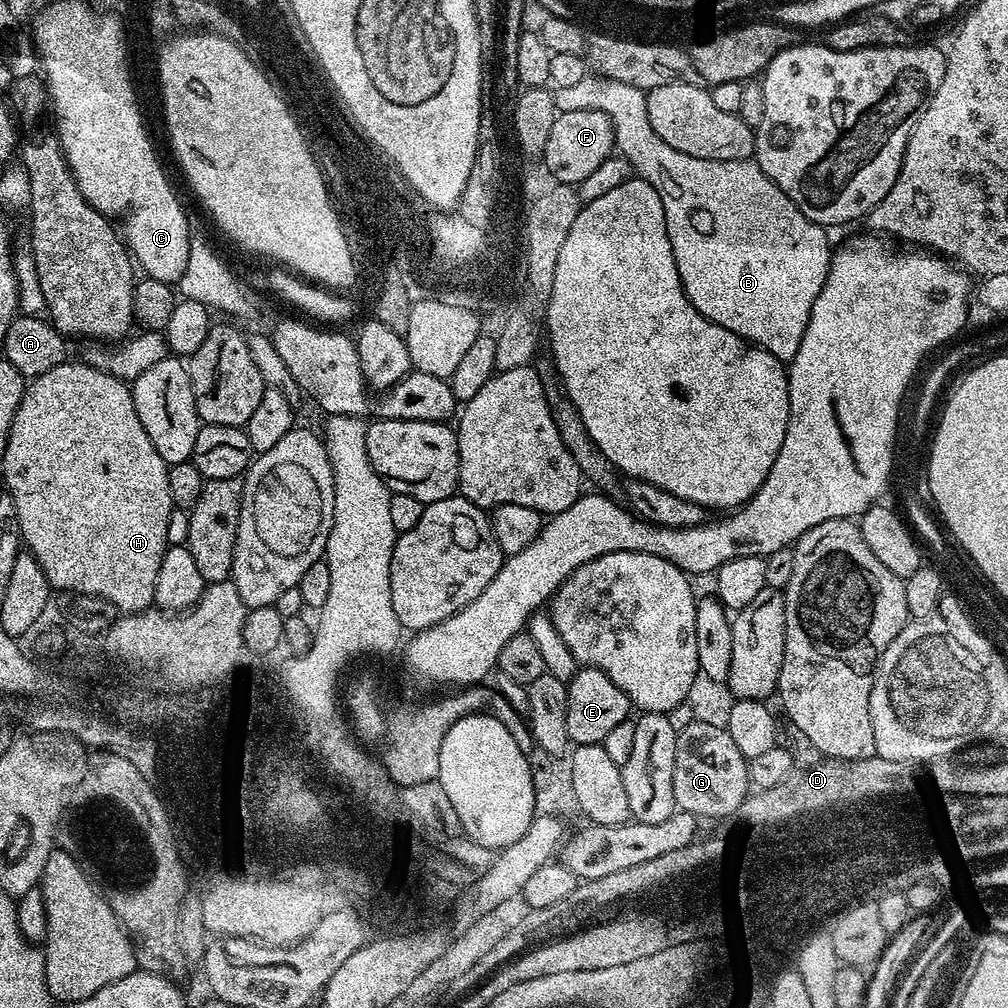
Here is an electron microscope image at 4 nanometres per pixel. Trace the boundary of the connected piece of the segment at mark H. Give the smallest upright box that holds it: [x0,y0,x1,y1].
[2,362,172,613]

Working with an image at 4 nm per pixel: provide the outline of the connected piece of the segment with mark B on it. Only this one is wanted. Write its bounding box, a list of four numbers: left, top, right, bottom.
[555,74,833,362]

